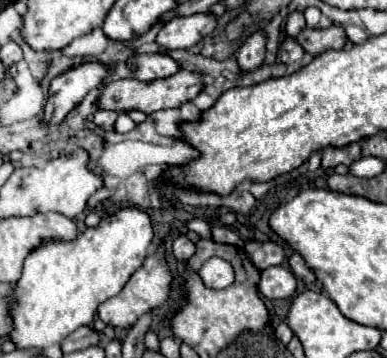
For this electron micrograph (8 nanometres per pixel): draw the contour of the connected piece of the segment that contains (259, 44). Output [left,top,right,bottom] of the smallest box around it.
[237,31,265,73]

